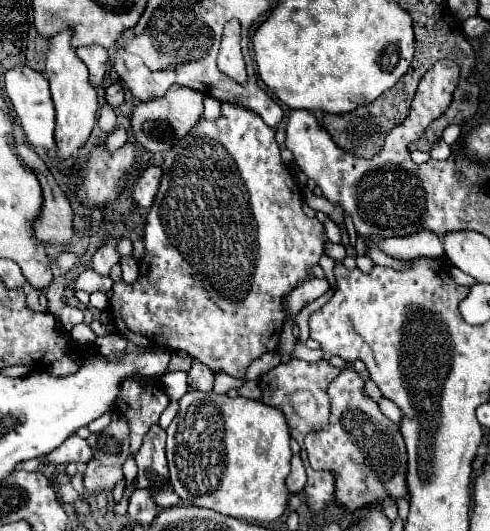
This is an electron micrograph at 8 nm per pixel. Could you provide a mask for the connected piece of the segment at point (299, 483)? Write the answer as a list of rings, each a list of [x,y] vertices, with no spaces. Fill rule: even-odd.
[[[298,454],[292,456],[292,470],[286,478],[286,486],[292,494],[296,492],[302,492],[304,490],[304,484],[306,484],[306,472],[304,472],[304,466],[302,466],[302,460]]]

